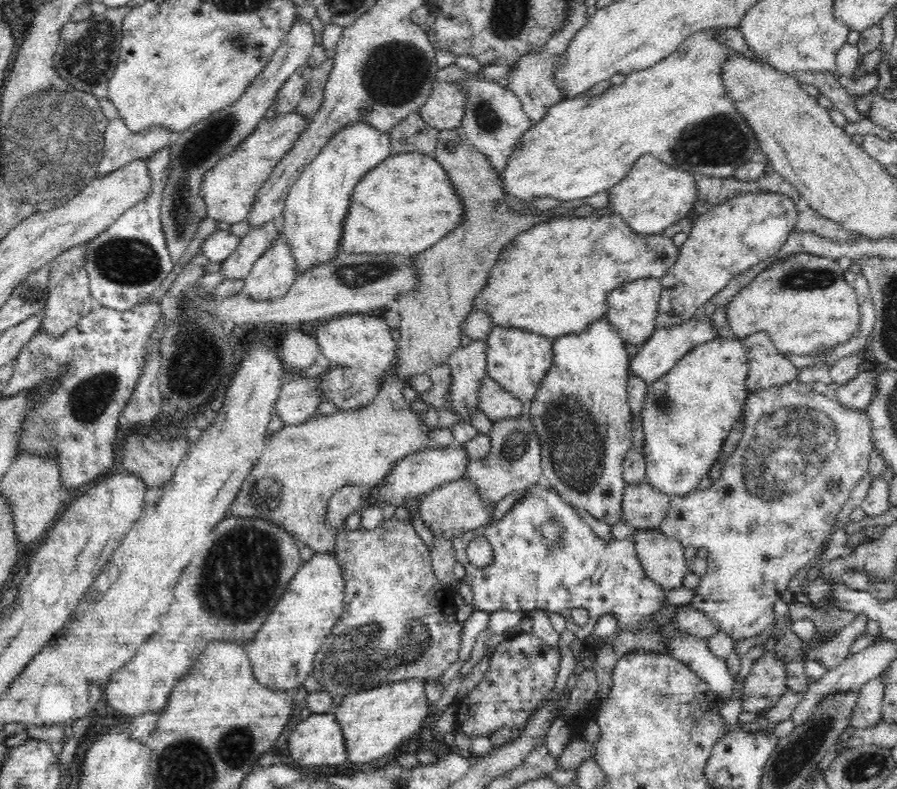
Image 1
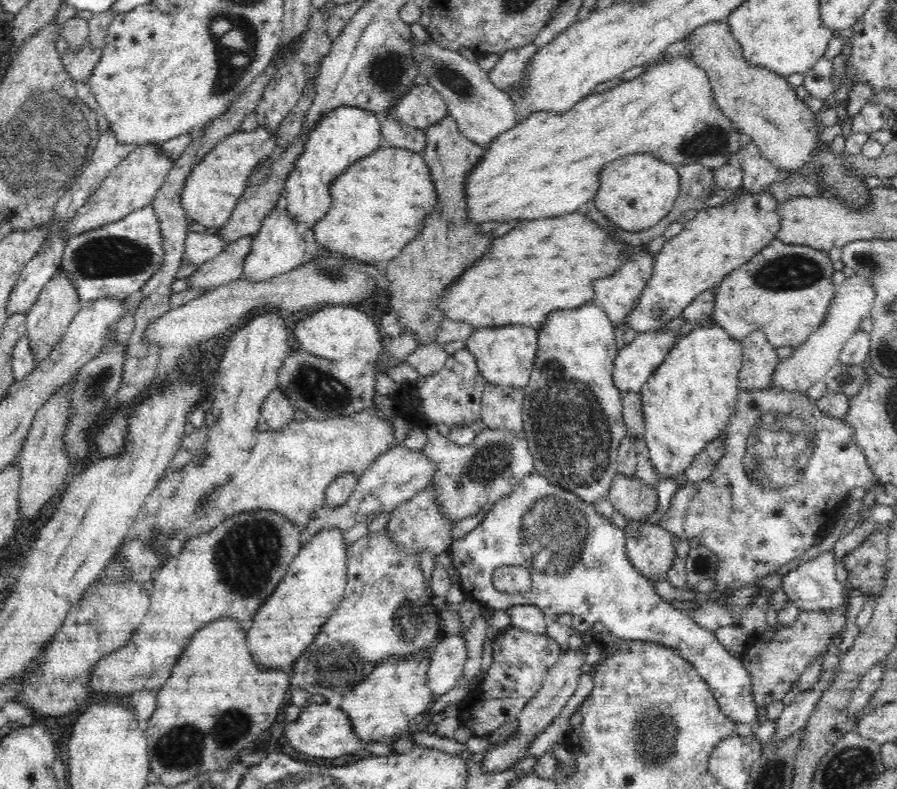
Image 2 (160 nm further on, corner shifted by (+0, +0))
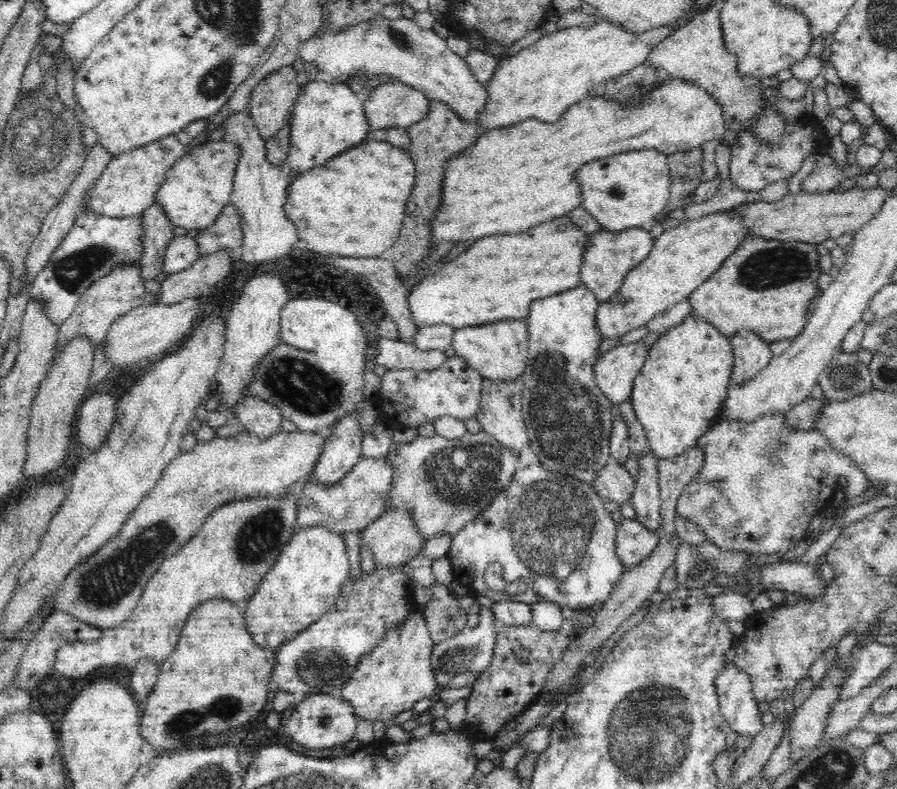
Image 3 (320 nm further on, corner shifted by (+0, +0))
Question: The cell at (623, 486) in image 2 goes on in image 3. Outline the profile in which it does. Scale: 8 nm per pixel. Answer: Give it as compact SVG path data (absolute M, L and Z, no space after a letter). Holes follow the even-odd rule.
M610 457L598 472L593 488L597 490L602 500L614 501L622 506L632 500L636 484L637 480L625 470L624 466Z

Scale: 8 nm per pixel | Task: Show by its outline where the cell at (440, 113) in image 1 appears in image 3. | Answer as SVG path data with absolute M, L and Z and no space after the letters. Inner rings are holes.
M380 83L363 102L372 131L388 127L410 127L429 111L427 96L404 83Z

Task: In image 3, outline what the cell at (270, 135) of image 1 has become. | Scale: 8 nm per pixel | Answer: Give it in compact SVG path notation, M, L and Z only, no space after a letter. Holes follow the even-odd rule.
M222 139L218 142L204 142L187 150L165 174L164 182L160 183L156 191L155 204L161 206L176 228L186 228L188 231L208 228L229 203L240 155L240 144Z

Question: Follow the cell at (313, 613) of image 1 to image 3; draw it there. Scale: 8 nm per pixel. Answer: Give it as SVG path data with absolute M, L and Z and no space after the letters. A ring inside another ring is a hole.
M324 526L296 528L290 542L282 548L280 556L272 568L264 575L256 592L247 600L245 622L256 644L275 650L284 641L312 626L320 616L334 607L336 598L349 580L349 555L344 538Z

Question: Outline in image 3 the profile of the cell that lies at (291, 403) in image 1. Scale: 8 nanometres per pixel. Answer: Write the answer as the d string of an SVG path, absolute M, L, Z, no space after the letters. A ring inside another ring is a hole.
M250 394L246 395L241 400L241 403L235 406L233 414L234 418L238 420L238 424L242 424L246 428L244 432L253 433L257 438L261 438L262 440L266 440L278 433L283 419L282 413L273 404Z

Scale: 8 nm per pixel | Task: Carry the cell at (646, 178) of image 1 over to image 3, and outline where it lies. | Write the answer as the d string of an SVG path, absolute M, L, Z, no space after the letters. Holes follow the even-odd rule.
M652 148L591 160L576 170L575 179L581 188L581 206L609 231L648 227L666 208L671 191L667 156Z

